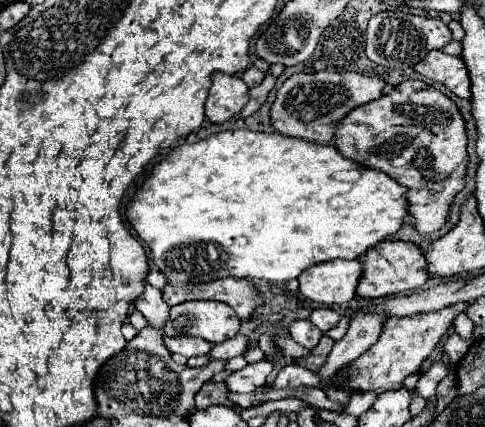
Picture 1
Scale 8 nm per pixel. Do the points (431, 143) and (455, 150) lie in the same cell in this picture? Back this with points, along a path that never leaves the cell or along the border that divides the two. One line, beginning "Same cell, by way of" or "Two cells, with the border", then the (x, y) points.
Same cell, by way of (443, 144)

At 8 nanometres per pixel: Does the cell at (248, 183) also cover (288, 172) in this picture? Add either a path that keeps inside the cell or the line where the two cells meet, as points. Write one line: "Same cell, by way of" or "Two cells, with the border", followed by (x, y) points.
Same cell, by way of (254, 169)

